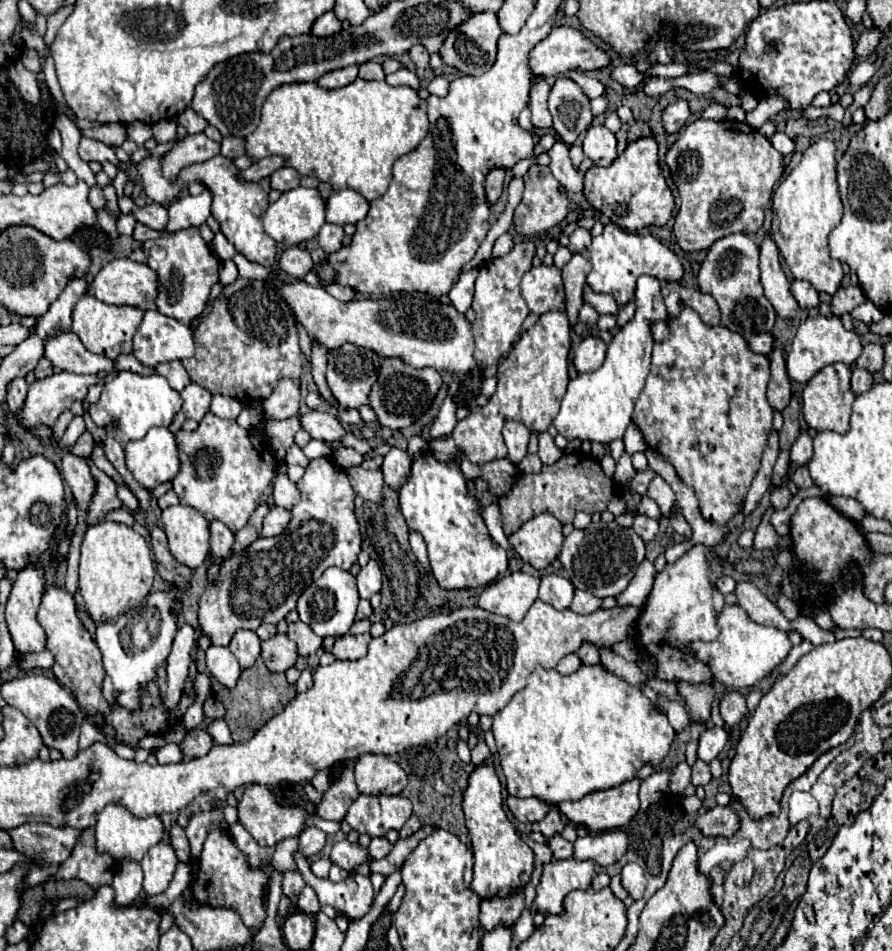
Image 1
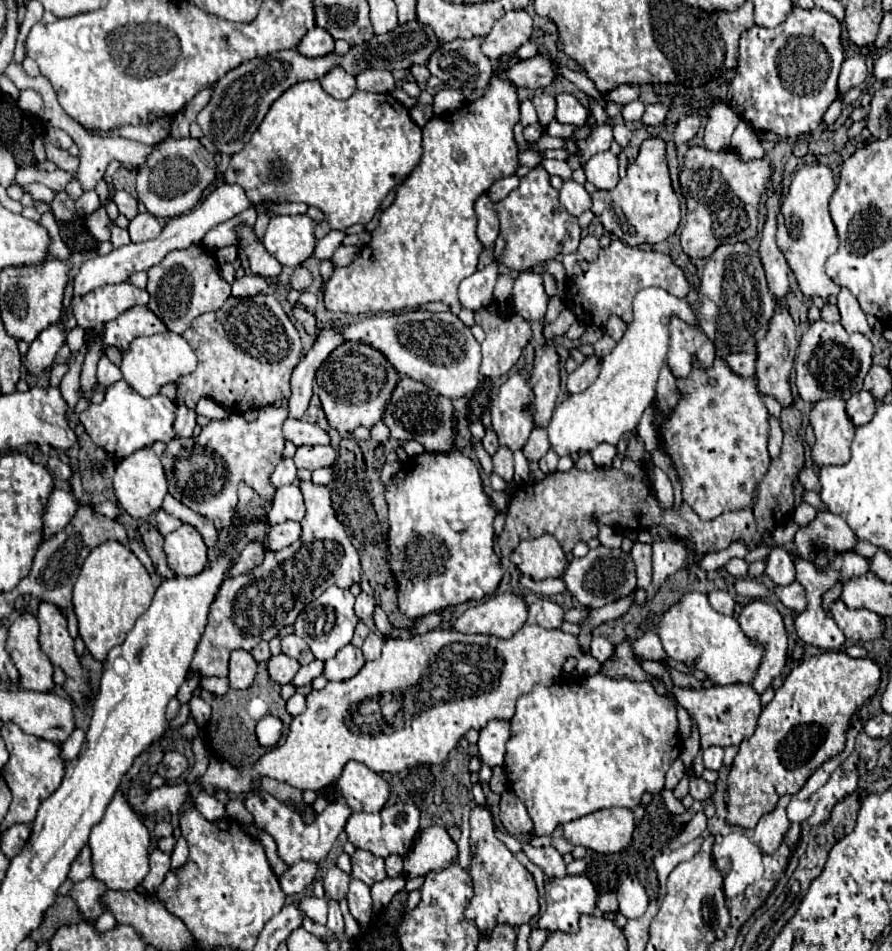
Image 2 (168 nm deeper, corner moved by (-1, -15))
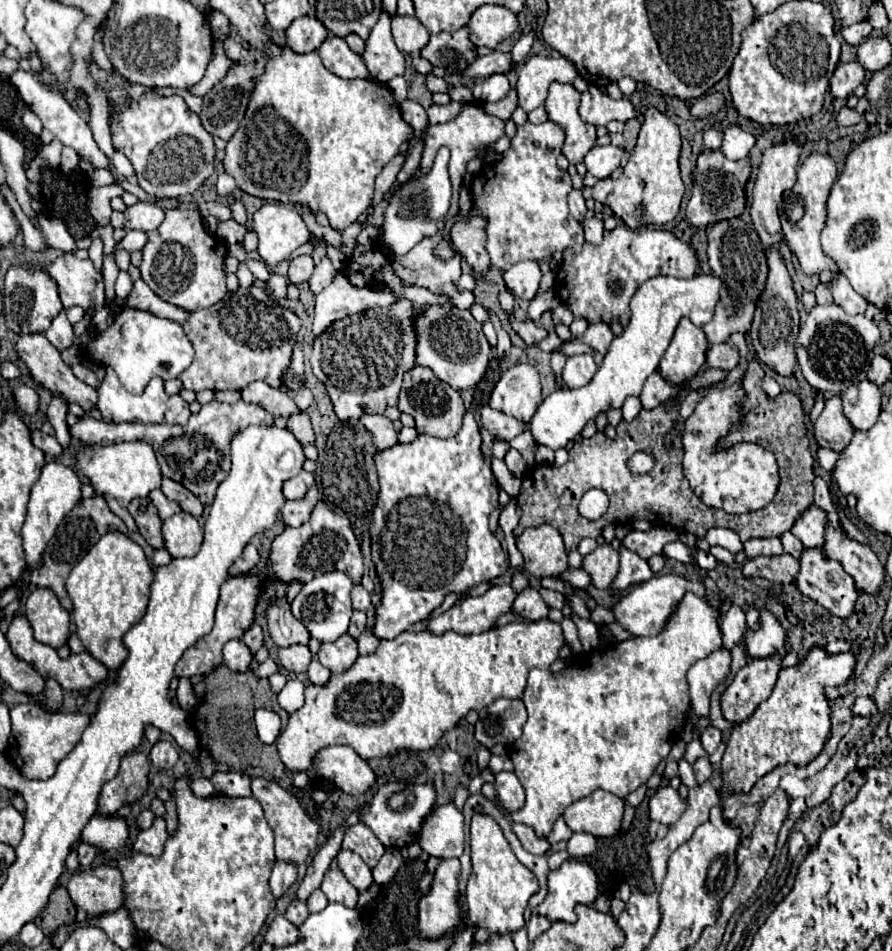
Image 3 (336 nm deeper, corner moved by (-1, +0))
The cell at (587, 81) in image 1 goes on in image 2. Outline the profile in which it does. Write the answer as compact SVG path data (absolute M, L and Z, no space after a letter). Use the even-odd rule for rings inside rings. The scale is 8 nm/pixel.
M569 93L557 95L555 105L557 105L555 119L563 125L583 125L589 117L589 109Z

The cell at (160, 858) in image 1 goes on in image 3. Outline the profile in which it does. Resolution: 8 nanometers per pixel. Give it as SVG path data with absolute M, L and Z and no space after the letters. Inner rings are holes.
M155 818L151 828L139 832L137 840L133 842L133 848L135 848L135 852L159 858L163 854L167 838L169 838L169 834L165 830L165 820L163 818Z

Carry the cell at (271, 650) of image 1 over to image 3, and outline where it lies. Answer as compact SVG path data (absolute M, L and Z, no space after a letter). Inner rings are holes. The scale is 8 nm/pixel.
M287 646L279 648L279 664L291 672L305 672L311 662L311 652L307 646Z

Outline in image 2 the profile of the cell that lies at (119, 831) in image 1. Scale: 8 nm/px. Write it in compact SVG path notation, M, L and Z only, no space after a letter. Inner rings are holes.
M141 753L133 767L127 771L127 775L121 779L121 787L117 789L113 801L109 803L103 823L97 823L91 829L91 837L89 837L89 847L91 847L91 855L93 855L93 877L103 879L103 883L109 889L135 889L143 877L149 871L149 831L147 827L141 823L141 819L137 817L137 813L133 811L133 807L129 805L127 799L127 789L131 787L131 779L139 773L139 769L143 767L143 763L147 763L149 753Z

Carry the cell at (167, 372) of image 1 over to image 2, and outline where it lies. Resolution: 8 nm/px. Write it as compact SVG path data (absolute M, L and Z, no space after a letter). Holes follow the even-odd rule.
M201 399L201 401L198 401L195 411L201 413L203 417L211 419L211 421L219 421L219 419L229 417L229 413L227 413L219 403L215 403L213 399Z

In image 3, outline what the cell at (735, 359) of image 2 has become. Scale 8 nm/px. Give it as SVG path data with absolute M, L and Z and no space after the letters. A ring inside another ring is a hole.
M727 342L723 344L711 344L707 350L707 366L709 368L723 368L733 370L739 364L739 350Z

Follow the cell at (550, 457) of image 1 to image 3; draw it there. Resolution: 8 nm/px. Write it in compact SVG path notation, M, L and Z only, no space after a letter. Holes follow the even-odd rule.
M489 406L481 408L481 422L493 436L499 436L501 440L511 440L517 434L529 430L527 422L515 420L511 416L505 416L503 412L497 412L497 410L489 408Z

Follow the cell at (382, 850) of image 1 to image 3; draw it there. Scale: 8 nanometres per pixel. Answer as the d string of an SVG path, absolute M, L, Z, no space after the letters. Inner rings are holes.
M361 822L355 824L355 826L351 826L351 828L347 828L341 848L359 854L369 868L375 868L377 862L379 862L379 858L385 852L385 846L379 844L379 840L375 838L375 834L365 824L361 824Z

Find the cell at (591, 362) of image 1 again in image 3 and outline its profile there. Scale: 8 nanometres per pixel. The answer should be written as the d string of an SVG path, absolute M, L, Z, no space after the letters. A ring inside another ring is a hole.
M575 354L567 358L567 364L563 368L563 382L567 388L579 388L591 380L595 374L595 360L591 354Z

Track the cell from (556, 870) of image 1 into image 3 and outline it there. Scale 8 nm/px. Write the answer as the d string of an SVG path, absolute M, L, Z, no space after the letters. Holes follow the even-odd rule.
M567 860L557 870L551 870L547 898L539 904L539 914L551 922L575 922L577 904L593 904L597 898L597 874L579 860Z

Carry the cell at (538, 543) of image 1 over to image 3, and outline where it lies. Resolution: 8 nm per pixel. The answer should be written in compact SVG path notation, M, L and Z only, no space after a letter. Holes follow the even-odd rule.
M551 524L527 528L517 538L517 548L523 554L525 572L537 578L559 576L569 568L563 538Z

